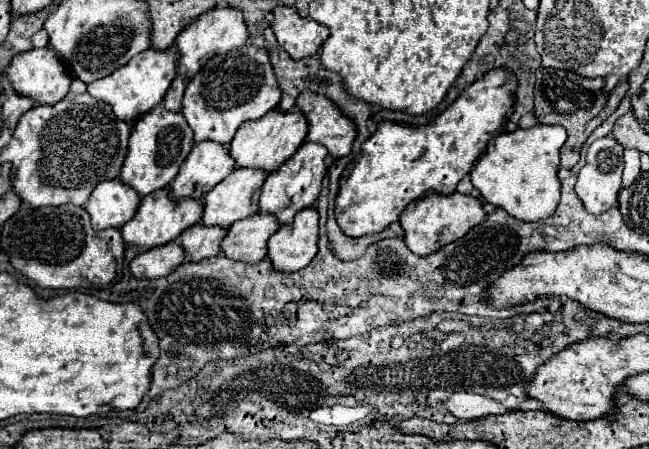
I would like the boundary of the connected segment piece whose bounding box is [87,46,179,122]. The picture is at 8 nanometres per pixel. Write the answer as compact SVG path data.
M171 46L163 52L159 52L157 48L149 48L147 52L141 52L139 56L135 56L135 60L131 60L127 66L115 70L111 76L105 76L105 78L91 82L87 86L87 92L91 96L107 102L113 108L115 116L131 122L141 112L147 112L147 110L151 110L163 102L167 88L171 86L173 78L177 76L177 62L179 62L177 48Z

